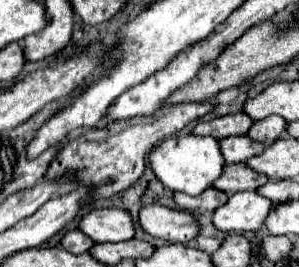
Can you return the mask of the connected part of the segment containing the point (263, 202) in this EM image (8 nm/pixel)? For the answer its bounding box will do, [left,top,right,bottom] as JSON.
[213,192,273,232]

